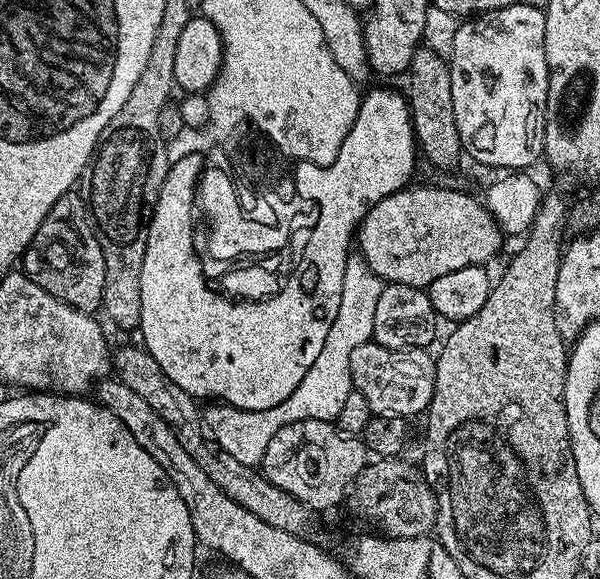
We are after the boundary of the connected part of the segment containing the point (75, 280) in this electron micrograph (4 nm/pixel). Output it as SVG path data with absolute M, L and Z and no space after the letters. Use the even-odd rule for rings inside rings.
M68 192L49 208L49 216L37 228L37 236L27 246L21 259L22 273L28 274L34 282L54 298L59 298L78 310L95 312L103 305L105 292L105 256L101 252L101 244L97 244L97 236L91 230L91 223L87 220L87 205L83 202L83 195L79 192Z

